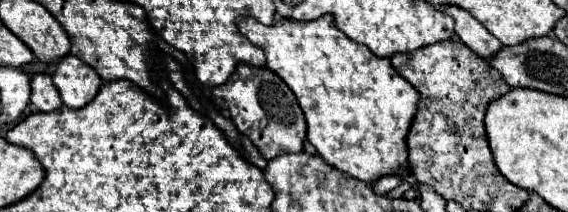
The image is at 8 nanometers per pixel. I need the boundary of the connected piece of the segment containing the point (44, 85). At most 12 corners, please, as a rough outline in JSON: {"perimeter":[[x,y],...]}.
{"perimeter":[[48,74],[32,78],[30,104],[40,112],[62,106]]}

